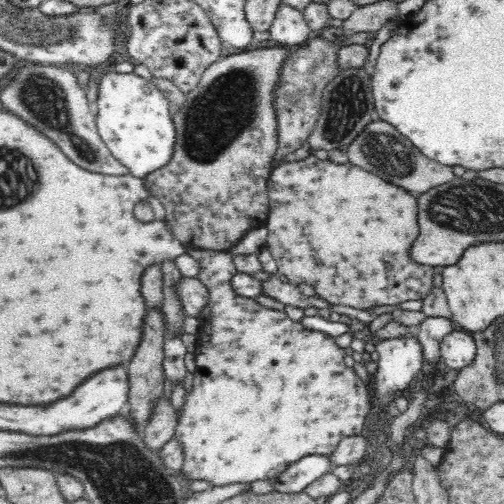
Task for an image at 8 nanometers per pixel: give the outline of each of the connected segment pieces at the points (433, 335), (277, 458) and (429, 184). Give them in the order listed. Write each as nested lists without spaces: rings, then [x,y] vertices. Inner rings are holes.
[[[427,316],[424,322],[415,329],[415,333],[424,351],[425,359],[429,362],[438,363],[440,360],[440,345],[442,340],[454,332],[452,319],[446,316]]]
[[[187,247],[187,253],[200,261],[202,270],[198,278],[207,290],[207,304],[210,306],[210,315],[206,318],[202,330],[198,336],[195,350],[196,370],[192,375],[192,386],[186,390],[186,400],[178,412],[177,423],[173,438],[181,444],[183,450],[183,463],[178,469],[177,478],[189,478],[189,480],[206,480],[212,487],[221,487],[227,484],[240,484],[240,482],[256,482],[256,480],[269,480],[274,482],[274,474],[286,472],[290,465],[296,464],[302,457],[317,455],[330,455],[338,446],[338,443],[346,436],[357,435],[364,430],[366,420],[372,412],[371,389],[358,378],[355,373],[357,368],[347,367],[344,363],[344,348],[334,343],[334,337],[321,332],[306,329],[301,322],[290,320],[285,311],[278,311],[260,305],[255,300],[248,300],[242,296],[236,296],[230,288],[229,282],[237,273],[233,263],[233,253],[226,251],[207,251]]]
[[[384,120],[370,122],[358,136],[348,145],[346,150],[349,162],[374,172],[382,180],[396,184],[408,190],[412,196],[418,196],[436,186],[448,184],[455,180],[452,167],[428,158],[415,144],[406,138],[396,127]]]

